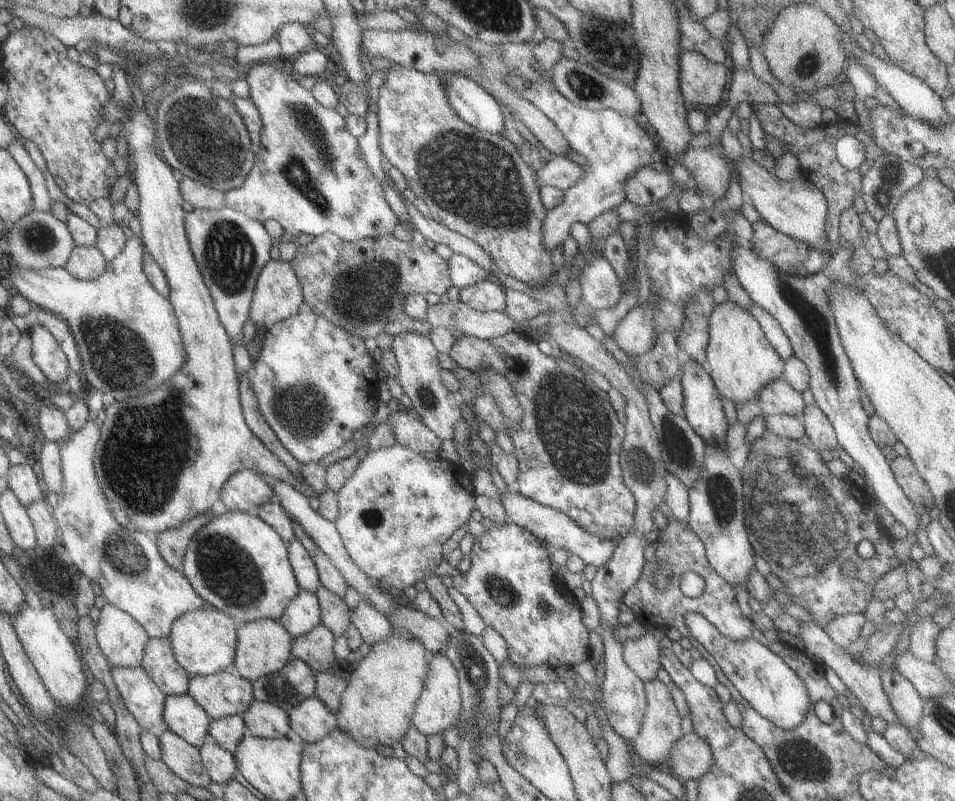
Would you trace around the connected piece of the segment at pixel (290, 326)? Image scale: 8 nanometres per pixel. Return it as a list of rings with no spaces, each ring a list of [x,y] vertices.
[[[304,304],[295,315],[285,317],[283,321],[277,322],[275,325],[267,328],[264,344],[262,344],[262,352],[258,354],[256,362],[252,364],[247,375],[250,379],[254,394],[256,395],[259,411],[262,413],[262,416],[264,416],[270,428],[276,433],[278,440],[288,449],[288,452],[292,454],[298,462],[304,465],[310,464],[310,462],[320,461],[326,454],[330,454],[330,452],[334,452],[337,448],[344,446],[346,442],[353,438],[352,436],[354,436],[356,430],[365,430],[365,427],[372,421],[378,407],[379,389],[376,386],[381,375],[373,355],[368,353],[368,349],[366,349],[366,345],[364,345],[364,340],[338,328],[335,324],[332,324],[332,322],[322,317],[321,314],[314,314],[312,310]]]

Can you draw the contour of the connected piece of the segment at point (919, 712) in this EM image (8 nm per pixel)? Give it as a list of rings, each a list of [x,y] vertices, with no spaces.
[[[880,667],[881,683],[894,709],[897,719],[908,730],[917,729],[923,715],[924,699],[918,694],[914,685],[892,667]]]

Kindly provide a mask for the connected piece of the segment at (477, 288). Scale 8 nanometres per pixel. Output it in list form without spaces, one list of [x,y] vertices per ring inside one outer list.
[[[484,279],[460,289],[460,301],[480,312],[502,311],[506,289],[496,279]]]

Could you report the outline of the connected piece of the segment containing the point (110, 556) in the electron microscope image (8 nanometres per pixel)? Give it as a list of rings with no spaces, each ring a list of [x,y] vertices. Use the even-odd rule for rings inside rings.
[[[94,420],[88,422],[61,443],[61,491],[58,492],[58,500],[51,513],[59,530],[59,549],[69,554],[71,562],[78,566],[78,570],[87,576],[92,582],[98,583],[102,589],[102,596],[106,602],[123,610],[139,622],[148,633],[150,639],[169,636],[173,622],[185,612],[199,608],[210,607],[194,592],[190,582],[180,570],[173,569],[158,552],[157,542],[154,536],[148,533],[122,527],[112,515],[112,506],[100,481],[96,476],[94,453],[100,440],[101,429],[94,424]]]

